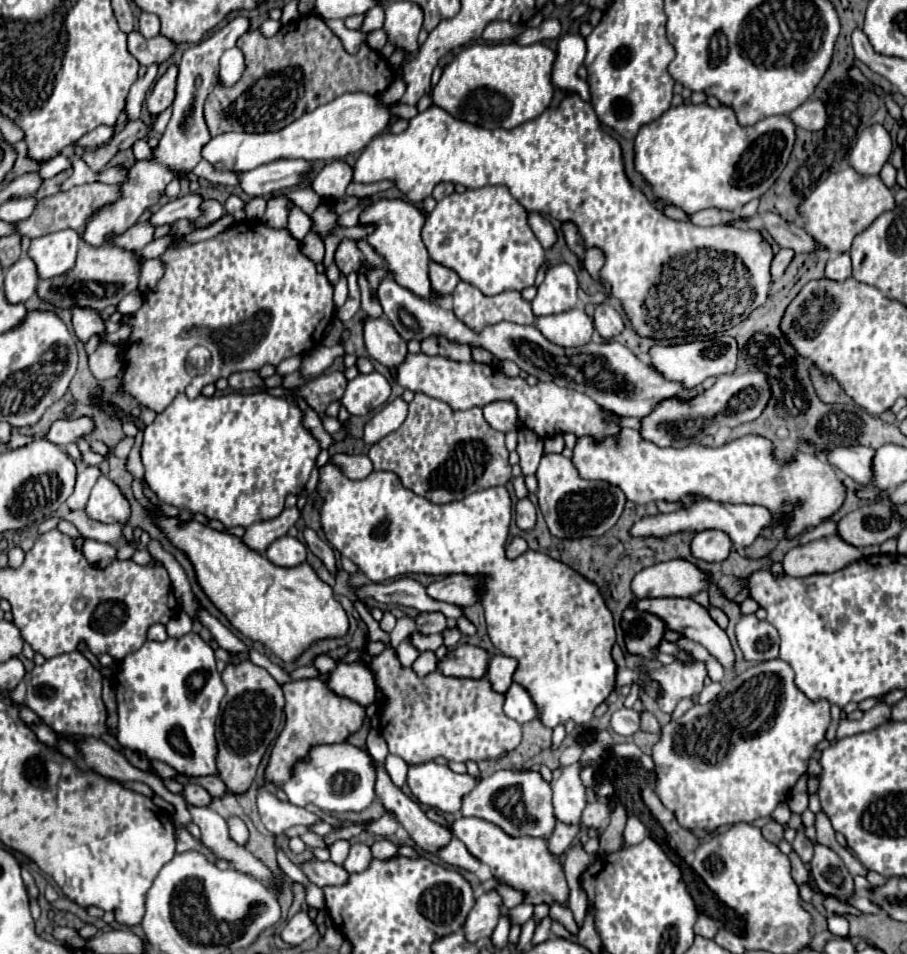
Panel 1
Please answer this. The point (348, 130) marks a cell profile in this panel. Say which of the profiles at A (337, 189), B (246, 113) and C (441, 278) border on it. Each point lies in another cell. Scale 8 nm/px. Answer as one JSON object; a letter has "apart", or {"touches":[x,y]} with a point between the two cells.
{"A":{"touches":[332,160]},"B":{"touches":[298,118]},"C":"apart"}

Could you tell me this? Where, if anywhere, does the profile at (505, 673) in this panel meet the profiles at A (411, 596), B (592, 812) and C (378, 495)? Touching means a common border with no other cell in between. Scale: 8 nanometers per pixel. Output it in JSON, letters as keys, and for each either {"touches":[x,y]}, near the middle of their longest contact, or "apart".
{"A":"apart","B":"apart","C":{"touches":[515,664]}}

